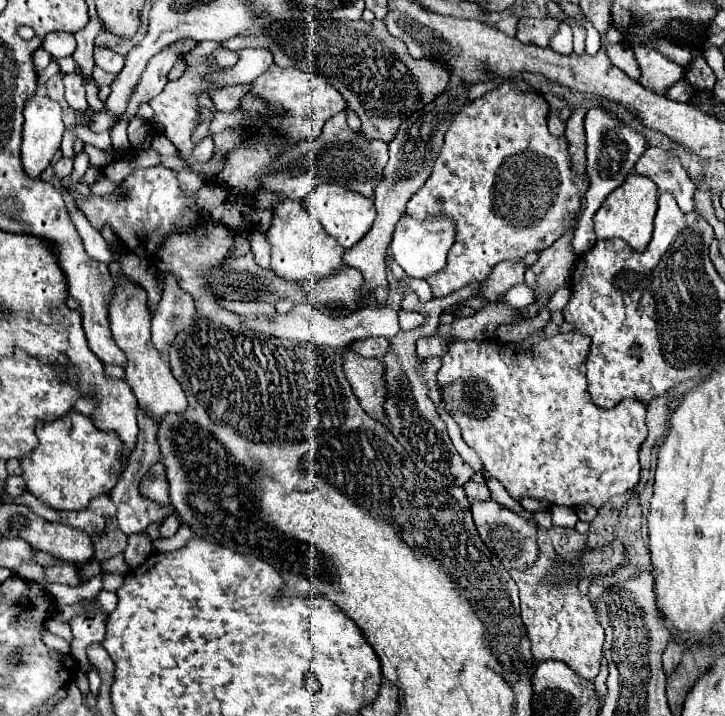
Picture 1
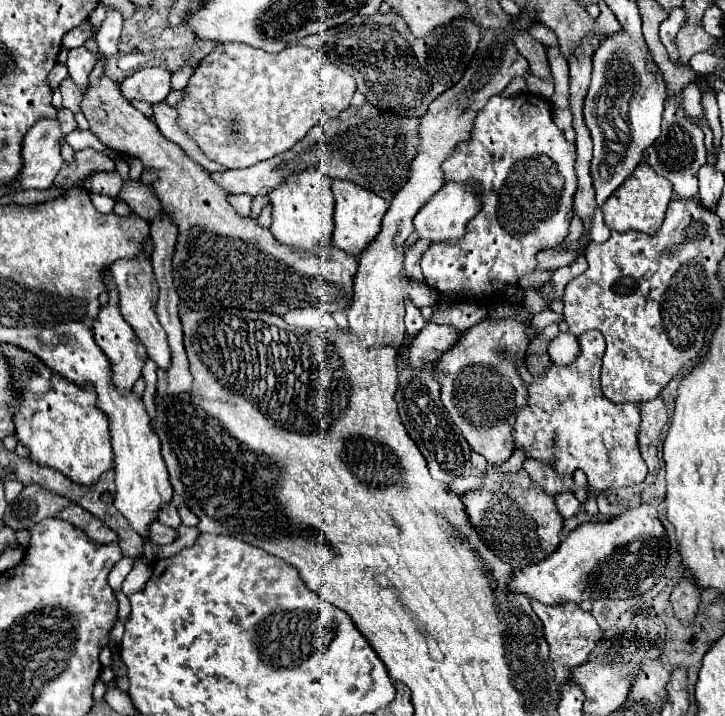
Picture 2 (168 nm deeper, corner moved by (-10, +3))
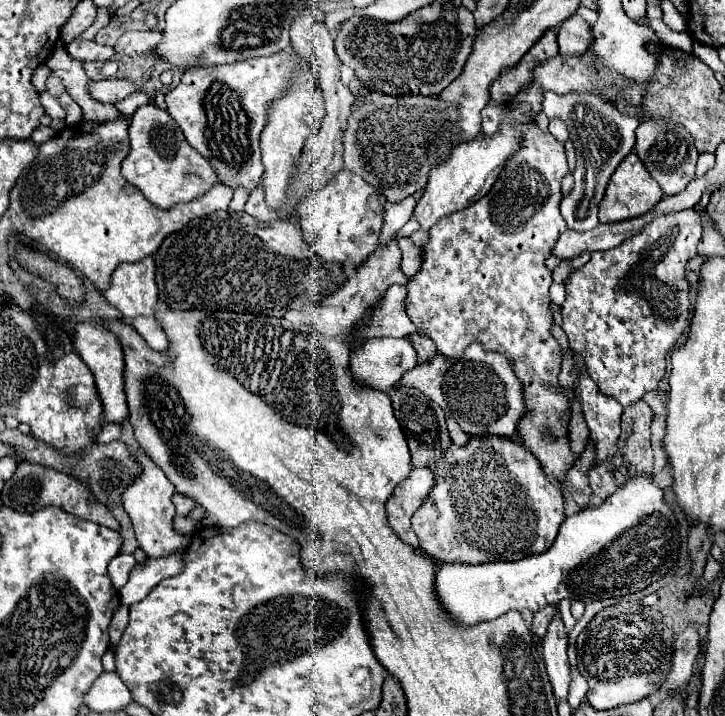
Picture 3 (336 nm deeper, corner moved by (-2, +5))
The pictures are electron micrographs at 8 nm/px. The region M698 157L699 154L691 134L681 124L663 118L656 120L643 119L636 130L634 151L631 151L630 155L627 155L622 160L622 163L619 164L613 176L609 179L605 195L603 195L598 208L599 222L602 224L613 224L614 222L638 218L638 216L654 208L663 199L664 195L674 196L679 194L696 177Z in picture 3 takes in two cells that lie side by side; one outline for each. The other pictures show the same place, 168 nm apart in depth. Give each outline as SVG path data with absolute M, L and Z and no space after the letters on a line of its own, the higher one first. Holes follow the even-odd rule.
M663 118L656 120L643 119L636 130L634 151L666 196L679 194L696 177L695 172L699 154L691 134L679 123Z
M631 151L630 155L627 155L622 160L622 163L619 164L613 176L609 179L605 195L603 195L598 208L599 222L602 224L613 224L614 222L638 218L638 216L654 208L663 197L664 193L660 185L649 174L649 171L645 169L635 151Z

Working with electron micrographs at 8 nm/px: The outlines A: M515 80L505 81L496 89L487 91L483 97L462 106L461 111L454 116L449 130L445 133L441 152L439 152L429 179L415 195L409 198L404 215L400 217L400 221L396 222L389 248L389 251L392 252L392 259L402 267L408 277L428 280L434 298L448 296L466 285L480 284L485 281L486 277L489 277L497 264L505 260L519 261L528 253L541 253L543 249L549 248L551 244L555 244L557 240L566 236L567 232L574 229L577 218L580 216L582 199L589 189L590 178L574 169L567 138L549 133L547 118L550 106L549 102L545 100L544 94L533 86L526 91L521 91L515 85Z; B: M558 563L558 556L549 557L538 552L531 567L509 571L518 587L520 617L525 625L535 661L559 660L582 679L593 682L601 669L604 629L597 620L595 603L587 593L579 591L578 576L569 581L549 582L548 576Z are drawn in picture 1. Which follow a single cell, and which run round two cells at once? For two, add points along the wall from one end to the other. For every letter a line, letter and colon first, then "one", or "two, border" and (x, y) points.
A: two, border (404, 214), (419, 220), (445, 217), (454, 228), (446, 264), (427, 279)
B: one

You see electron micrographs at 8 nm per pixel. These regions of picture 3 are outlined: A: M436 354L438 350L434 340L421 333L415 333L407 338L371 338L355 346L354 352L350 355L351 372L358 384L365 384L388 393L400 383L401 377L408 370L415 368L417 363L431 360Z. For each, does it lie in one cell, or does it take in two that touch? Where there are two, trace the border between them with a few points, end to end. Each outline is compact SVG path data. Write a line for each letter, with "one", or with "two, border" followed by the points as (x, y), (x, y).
A: two, border (408, 337), (417, 352), (418, 362)

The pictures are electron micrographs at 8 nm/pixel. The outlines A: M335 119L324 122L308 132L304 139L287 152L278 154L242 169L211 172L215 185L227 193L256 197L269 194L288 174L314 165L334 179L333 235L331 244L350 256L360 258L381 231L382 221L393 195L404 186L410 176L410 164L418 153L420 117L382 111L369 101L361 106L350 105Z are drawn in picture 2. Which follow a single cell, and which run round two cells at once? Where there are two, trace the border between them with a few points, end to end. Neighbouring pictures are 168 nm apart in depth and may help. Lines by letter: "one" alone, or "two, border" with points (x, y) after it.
A: two, border (334, 179), (340, 178), (354, 181), (389, 201)

